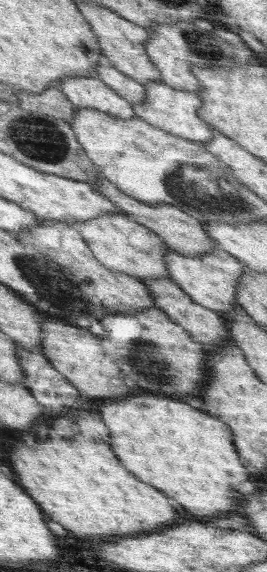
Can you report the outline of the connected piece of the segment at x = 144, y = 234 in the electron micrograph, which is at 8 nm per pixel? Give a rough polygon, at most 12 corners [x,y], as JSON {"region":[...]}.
{"region":[[124,213],[80,221],[79,233],[110,271],[170,278],[172,249]]}

